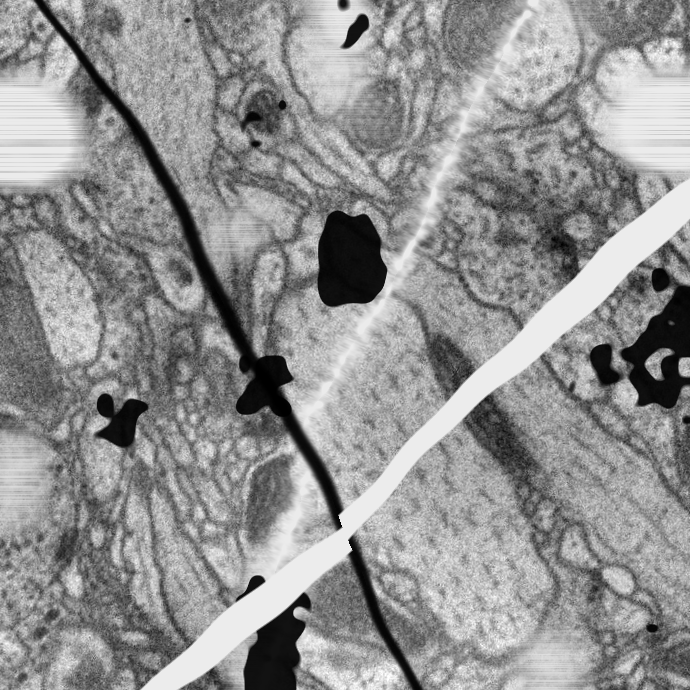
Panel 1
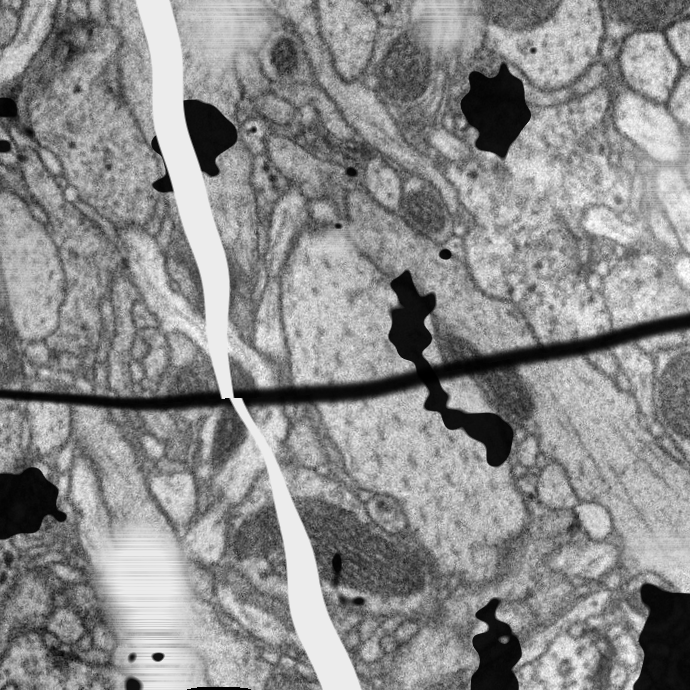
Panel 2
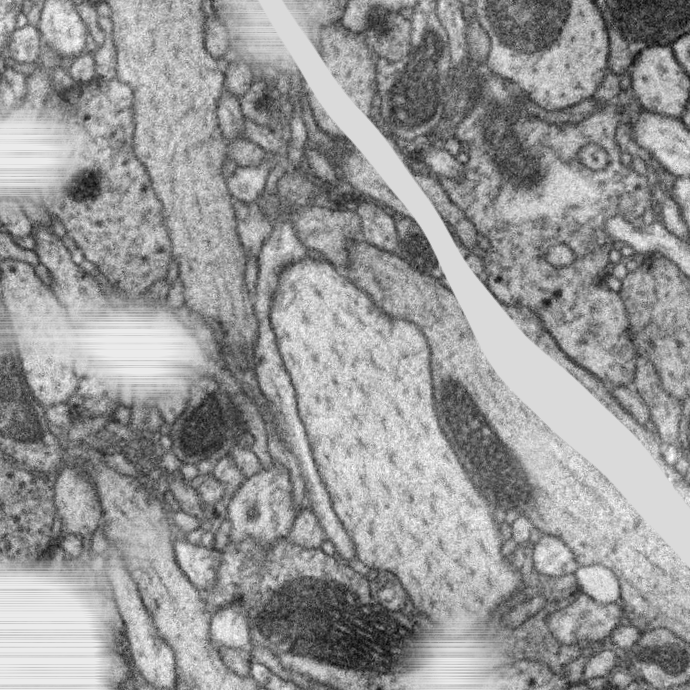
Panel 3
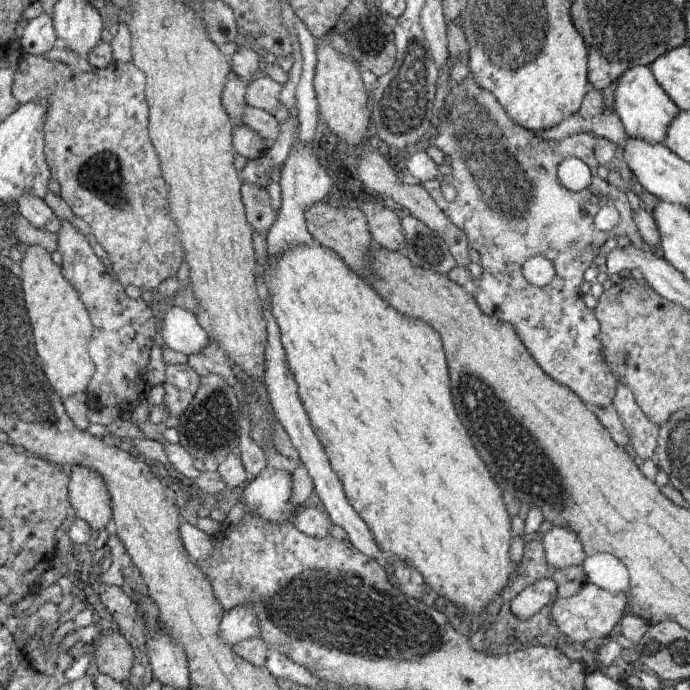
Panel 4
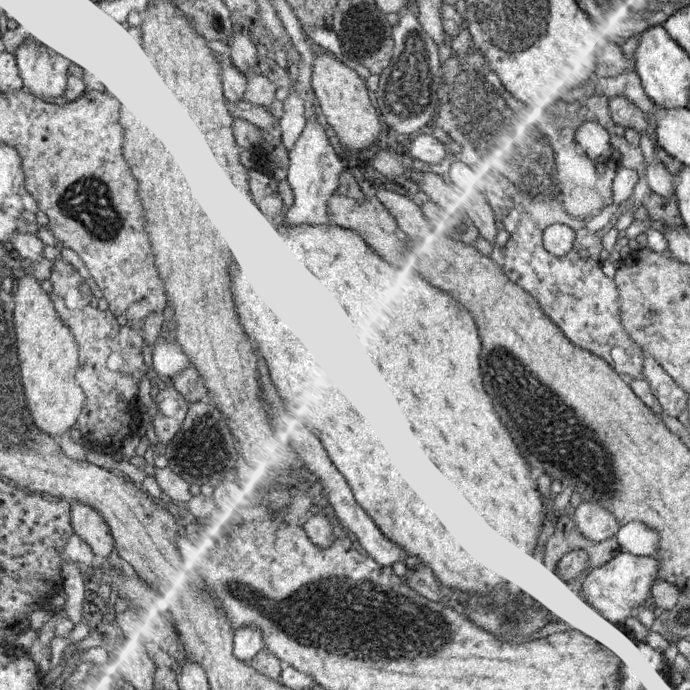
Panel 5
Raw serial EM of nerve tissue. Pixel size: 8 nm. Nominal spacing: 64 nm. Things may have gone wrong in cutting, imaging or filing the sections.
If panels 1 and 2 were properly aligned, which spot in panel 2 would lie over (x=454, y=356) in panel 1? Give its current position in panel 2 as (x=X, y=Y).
(x=462, y=346)

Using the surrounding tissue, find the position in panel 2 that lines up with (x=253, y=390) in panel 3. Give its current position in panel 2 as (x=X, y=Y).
(x=247, y=352)

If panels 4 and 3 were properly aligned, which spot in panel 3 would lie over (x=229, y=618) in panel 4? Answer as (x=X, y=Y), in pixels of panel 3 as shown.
(x=215, y=630)

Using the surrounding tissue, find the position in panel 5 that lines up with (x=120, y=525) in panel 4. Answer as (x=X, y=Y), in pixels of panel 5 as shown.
(x=126, y=548)

